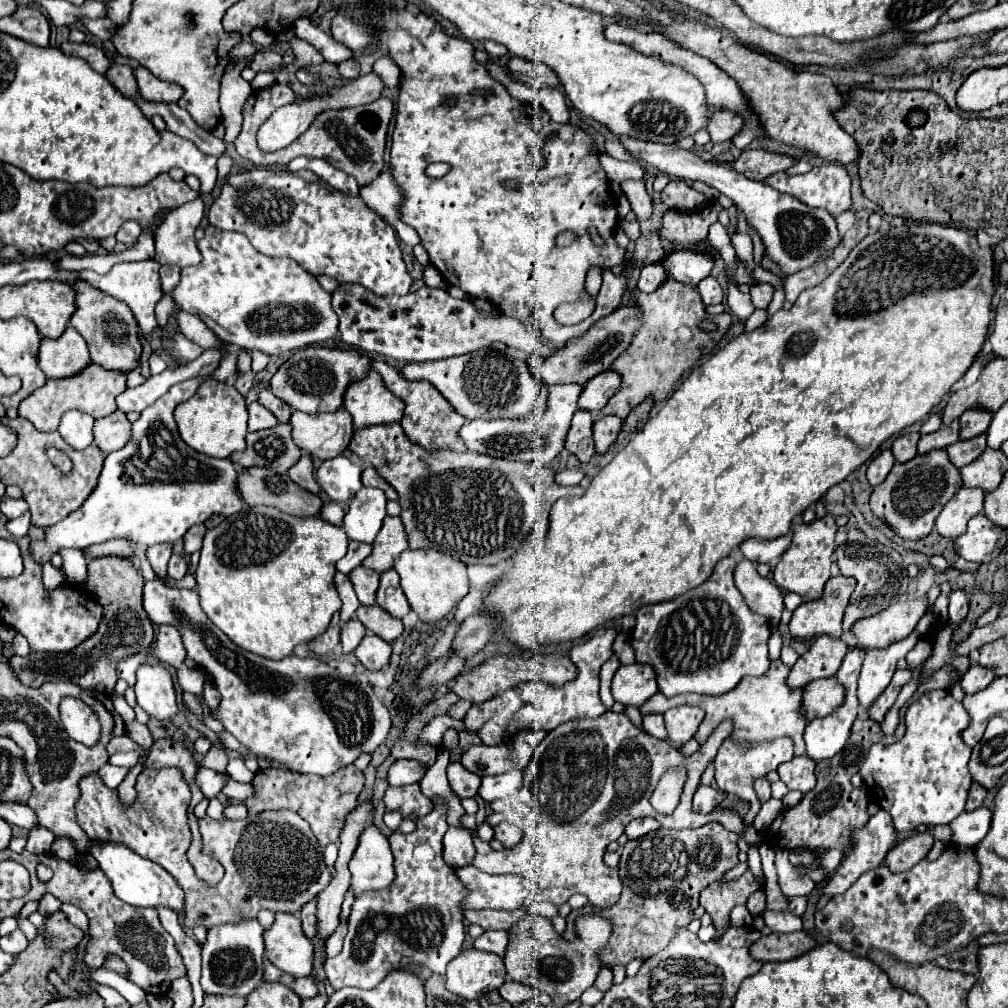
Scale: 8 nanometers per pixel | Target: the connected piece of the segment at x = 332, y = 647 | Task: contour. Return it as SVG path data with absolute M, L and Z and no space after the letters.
M335 613L333 619L331 619L331 623L329 623L329 627L327 627L327 631L323 635L319 635L317 639L313 639L309 643L309 649L317 657L331 655L339 647L339 629L341 629L341 621L339 621L339 613Z

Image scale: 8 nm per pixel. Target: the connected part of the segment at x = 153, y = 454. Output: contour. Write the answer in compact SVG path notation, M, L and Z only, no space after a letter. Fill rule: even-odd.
M193 377L181 381L141 411L141 417L133 423L131 441L123 449L107 455L99 483L81 509L57 525L45 527L45 537L41 541L31 539L29 553L33 561L45 565L61 549L85 549L115 537L127 537L143 547L153 543L175 543L189 527L205 523L211 515L217 513L227 517L243 509L235 485L239 469L229 459L215 459L193 451L177 433L173 419L175 407L193 397L205 379L207 377Z

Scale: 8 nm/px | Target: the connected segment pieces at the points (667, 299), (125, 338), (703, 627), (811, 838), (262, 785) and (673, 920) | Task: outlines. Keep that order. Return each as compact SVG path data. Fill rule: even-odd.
M667 277L653 293L633 289L633 297L643 313L641 327L633 335L633 341L625 349L625 353L621 353L611 365L611 371L621 375L621 387L617 395L609 399L605 409L601 409L595 415L595 421L607 415L617 415L619 419L625 419L637 405L641 405L649 397L655 403L665 401L671 395L677 381L683 377L683 373L691 369L703 355L709 355L733 325L729 313L711 317L703 307L699 291L691 285L675 281L673 277ZM703 319L713 319L719 325L717 331L701 331L697 323Z
M75 281L73 289L75 289L75 313L69 319L69 323L87 341L91 361L103 365L105 369L119 369L125 373L139 367L139 357L141 357L141 343L137 339L139 325L131 309L125 303L117 301L115 297L109 297L99 289L85 285L85 281Z
M731 557L721 559L711 577L699 585L697 589L687 591L685 595L673 601L661 601L657 605L645 605L645 609L637 611L637 625L631 633L631 647L635 651L637 663L649 663L655 669L659 691L665 697L675 697L679 693L703 693L703 695L723 695L747 677L761 677L769 669L767 657L767 641L771 635L769 621L749 609L745 605L741 593L735 587L733 571L735 561Z
M903 711L899 715L899 719L901 719L901 723L897 725L895 733L891 733L891 735L885 735L881 731L881 727L871 719L865 719L865 717L855 719L845 747L835 757L823 759L817 763L815 789L805 793L801 803L795 805L793 809L781 811L781 815L773 821L773 825L767 831L769 843L777 845L777 847L787 847L787 849L809 849L817 855L821 855L829 849L841 849L847 853L851 849L851 831L865 827L869 821L869 813L867 813L869 797L865 791L853 787L851 777L859 771L861 761L873 743L879 743L879 741L897 743L905 735Z
M355 765L343 767L327 777L303 775L303 773L283 769L283 767L271 767L255 775L253 787L257 789L257 793L253 799L247 799L245 805L251 815L257 815L269 809L289 809L289 811L299 813L311 825L319 845L325 847L329 843L339 841L339 831L345 823L345 815L351 813L353 807L357 805L359 787L363 787L363 781L365 777L359 769L355 769Z
M707 823L697 829L657 829L645 837L627 841L619 861L619 877L623 881L623 893L619 901L603 911L595 911L613 921L613 935L607 947L601 951L601 959L605 967L615 967L617 963L627 965L631 959L641 957L649 959L657 951L665 949L669 941L675 937L679 927L687 927L691 921L691 905L699 907L699 893L705 885L721 879L729 869L739 863L737 859L737 835L727 831L719 823Z

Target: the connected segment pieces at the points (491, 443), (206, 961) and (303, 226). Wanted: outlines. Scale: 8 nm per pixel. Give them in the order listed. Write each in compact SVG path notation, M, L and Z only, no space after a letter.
M553 385L549 389L547 411L531 413L529 417L523 417L523 419L473 419L463 425L459 435L463 437L467 449L475 453L483 453L491 457L505 457L505 459L523 461L523 463L535 461L537 465L547 465L565 447L567 431L577 411L579 395L581 395L579 385Z
M245 919L241 923L221 925L209 929L207 943L203 945L203 971L201 971L201 987L209 995L239 995L247 997L263 979L263 927L257 919Z
M263 167L239 171L237 175L227 177L221 187L221 195L211 205L207 217L213 227L247 235L253 247L269 257L295 259L311 275L327 275L339 283L359 283L377 295L405 295L413 283L395 231L379 215L375 215L361 197L347 197L341 191L331 189L315 175L295 175L289 171L271 171Z

